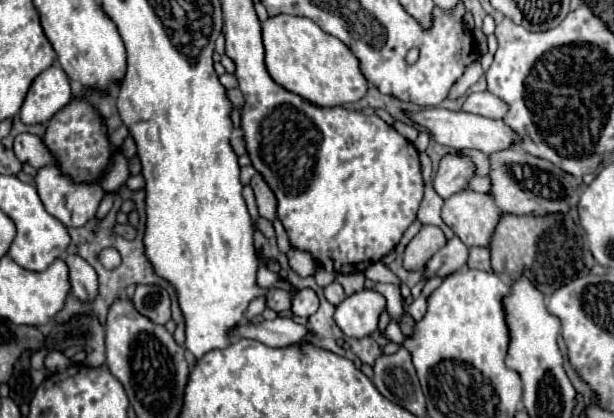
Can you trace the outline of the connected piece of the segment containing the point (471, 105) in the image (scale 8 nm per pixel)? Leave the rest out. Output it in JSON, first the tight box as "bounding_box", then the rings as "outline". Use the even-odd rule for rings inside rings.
{"bounding_box":[462,92,506,118],"outline":[[[476,92],[466,98],[462,104],[462,112],[486,116],[486,118],[502,118],[506,114],[506,104],[500,98],[494,98],[490,92]]]}

